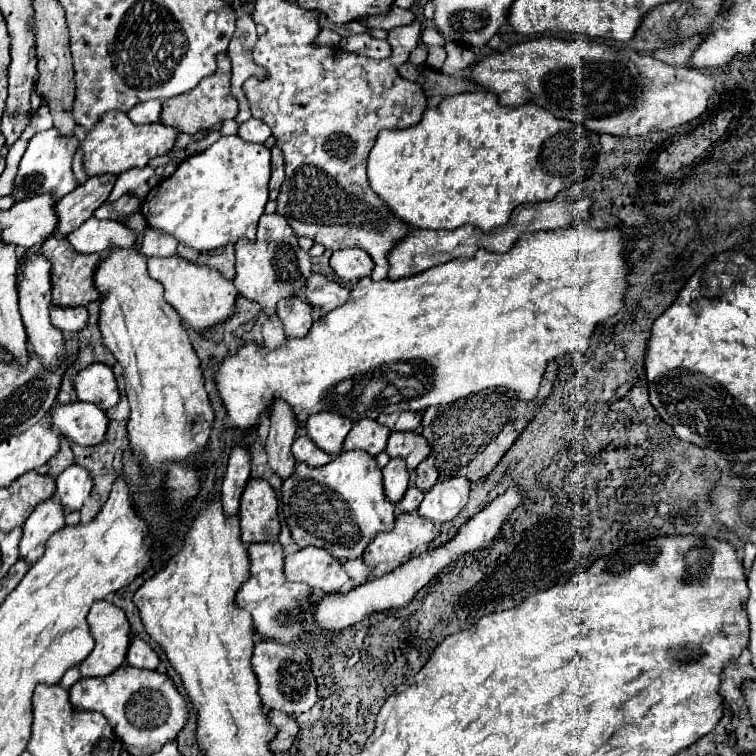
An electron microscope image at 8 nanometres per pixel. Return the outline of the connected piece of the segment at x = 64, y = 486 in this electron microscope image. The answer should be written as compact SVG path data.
M72 465L56 477L56 495L60 497L64 509L68 511L78 511L90 497L90 491L92 491L92 477L80 465Z

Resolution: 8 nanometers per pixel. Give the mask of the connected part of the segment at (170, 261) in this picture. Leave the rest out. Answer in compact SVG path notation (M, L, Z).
M174 253L170 257L148 257L148 273L164 285L166 301L190 327L194 327L196 333L220 323L234 311L238 291L232 281L222 277L222 273L214 271L212 267L198 267Z

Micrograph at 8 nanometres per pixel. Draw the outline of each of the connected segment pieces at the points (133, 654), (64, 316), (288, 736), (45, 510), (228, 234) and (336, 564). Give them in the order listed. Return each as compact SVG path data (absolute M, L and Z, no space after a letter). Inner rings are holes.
M132 639L126 663L138 669L156 669L160 665L160 659L148 643L144 643L142 639Z
M50 307L50 319L52 325L56 325L64 335L76 335L78 331L84 329L88 321L88 311L86 307Z
M270 711L268 713L272 725L278 729L278 737L270 743L270 749L278 755L278 753L284 753L292 747L296 735L298 735L298 723L296 723L296 717L292 715L284 715L282 711Z
M42 501L24 523L24 535L20 541L20 559L36 563L44 555L46 541L64 527L64 509L58 501Z
M238 135L220 137L206 151L186 157L168 179L152 187L142 203L142 215L152 229L170 233L196 251L236 243L240 237L252 241L268 201L268 169L270 149L264 145L242 141Z
M304 547L284 557L284 575L288 581L300 581L320 593L338 593L348 581L342 563L326 549Z

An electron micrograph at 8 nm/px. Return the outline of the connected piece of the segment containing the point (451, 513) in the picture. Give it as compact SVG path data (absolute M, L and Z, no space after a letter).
M454 477L434 485L418 509L420 517L426 517L434 523L452 521L466 505L470 491L470 481L466 477Z

